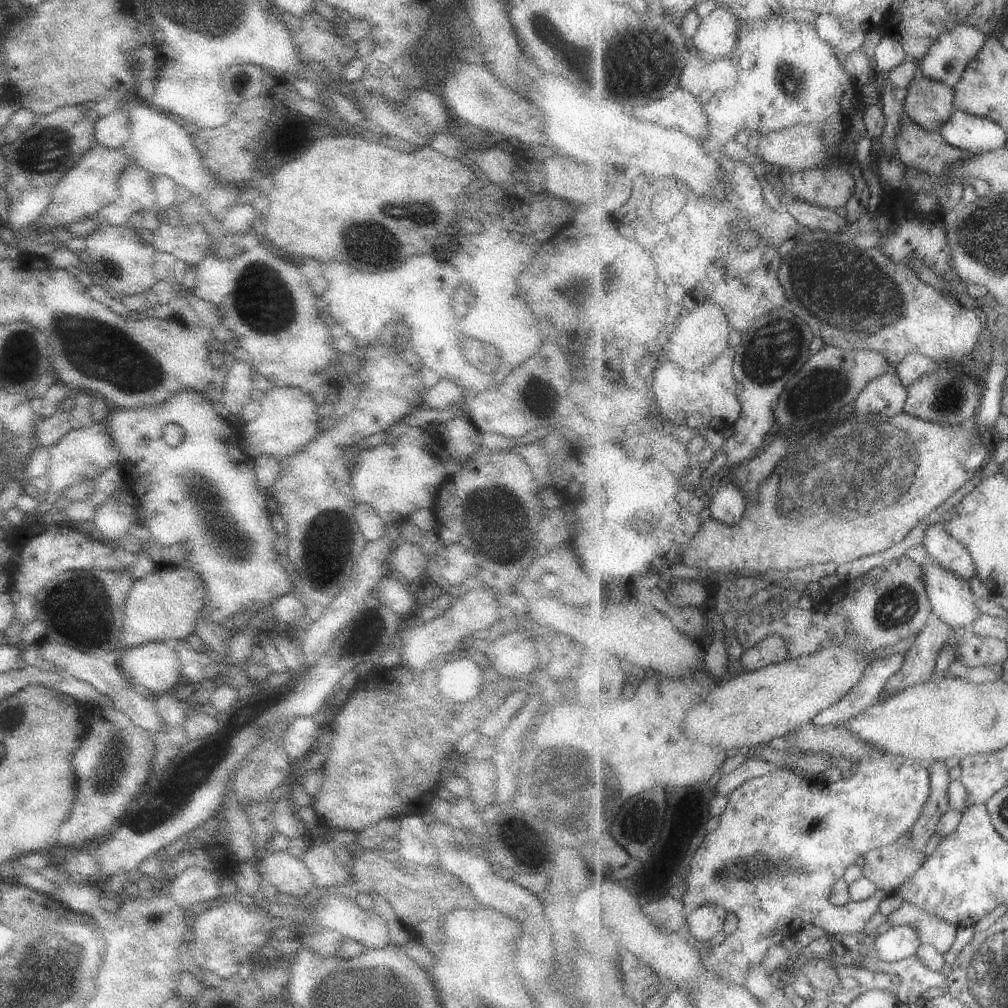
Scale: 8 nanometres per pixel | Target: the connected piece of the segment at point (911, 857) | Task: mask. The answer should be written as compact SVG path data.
M894 843L888 846L888 848L880 848L876 852L867 854L863 868L865 876L872 880L872 882L875 882L879 890L896 892L909 878L914 876L915 872L922 868L926 861L925 852L919 853L914 850L906 850L906 848L898 850L898 846Z

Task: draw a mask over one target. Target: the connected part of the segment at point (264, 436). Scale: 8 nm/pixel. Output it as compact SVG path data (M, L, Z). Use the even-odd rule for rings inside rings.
M273 387L264 392L259 400L261 411L256 420L246 425L238 424L244 436L240 440L240 448L251 458L266 455L284 462L295 452L300 452L319 432L318 422L321 420L321 408L314 399L298 387Z

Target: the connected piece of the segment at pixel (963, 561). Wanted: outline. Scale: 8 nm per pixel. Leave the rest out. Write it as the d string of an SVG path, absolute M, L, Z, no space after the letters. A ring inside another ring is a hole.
M935 517L931 520L933 525L926 530L923 544L933 560L960 578L972 580L978 577L979 568L970 549L946 530L943 520Z

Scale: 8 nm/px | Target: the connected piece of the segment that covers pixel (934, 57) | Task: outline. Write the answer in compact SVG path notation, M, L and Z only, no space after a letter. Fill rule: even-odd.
M960 23L938 39L931 54L920 62L921 74L944 81L956 89L969 64L974 62L974 58L978 58L989 37L976 26Z

